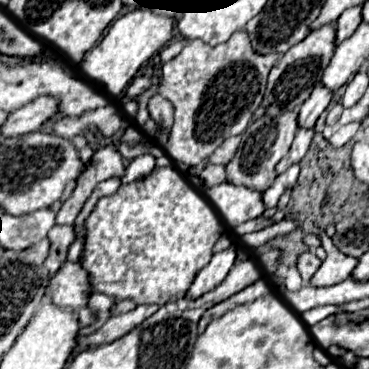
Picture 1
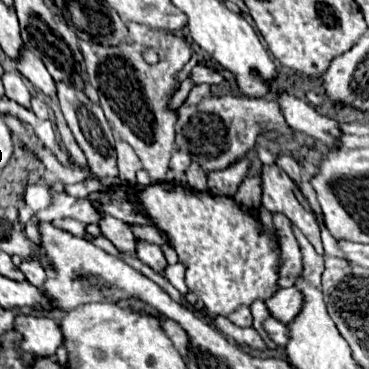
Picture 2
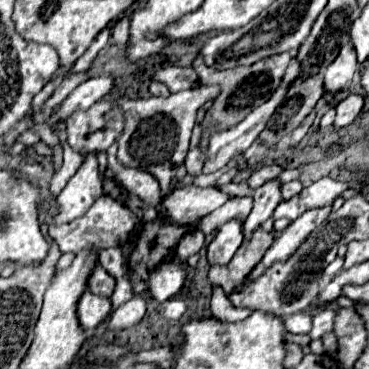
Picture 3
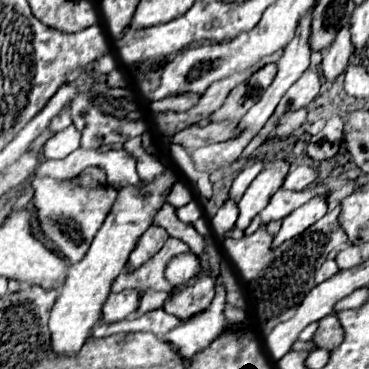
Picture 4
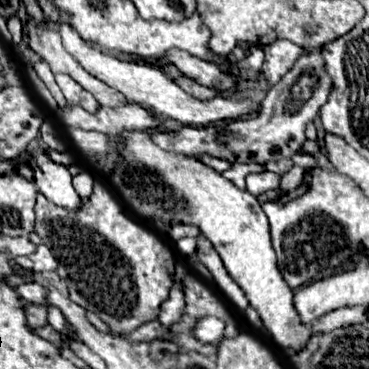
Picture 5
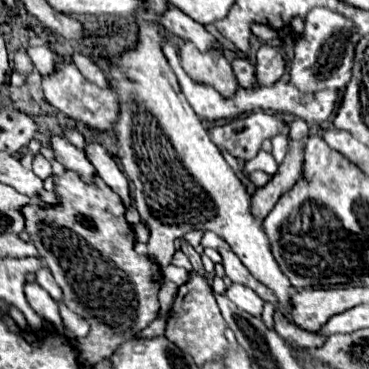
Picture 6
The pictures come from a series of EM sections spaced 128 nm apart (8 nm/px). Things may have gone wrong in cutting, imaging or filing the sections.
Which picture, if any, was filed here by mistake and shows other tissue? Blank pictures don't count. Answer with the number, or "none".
none

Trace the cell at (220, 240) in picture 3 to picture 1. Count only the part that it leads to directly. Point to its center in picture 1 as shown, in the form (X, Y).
(212, 275)

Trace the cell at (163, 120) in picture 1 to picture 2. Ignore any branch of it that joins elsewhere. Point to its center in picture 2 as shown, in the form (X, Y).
(197, 94)

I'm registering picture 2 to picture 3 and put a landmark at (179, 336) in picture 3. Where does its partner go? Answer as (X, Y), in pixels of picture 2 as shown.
(184, 335)

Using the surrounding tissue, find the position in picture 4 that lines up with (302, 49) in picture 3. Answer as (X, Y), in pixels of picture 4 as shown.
(291, 55)

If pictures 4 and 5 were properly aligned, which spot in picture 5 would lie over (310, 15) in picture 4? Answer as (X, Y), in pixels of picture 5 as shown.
(34, 19)

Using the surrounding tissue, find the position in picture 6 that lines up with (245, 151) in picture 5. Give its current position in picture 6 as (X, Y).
(255, 136)

